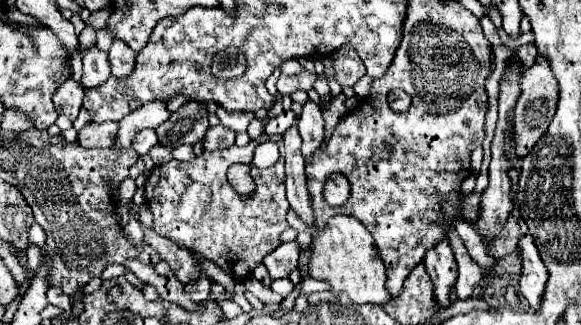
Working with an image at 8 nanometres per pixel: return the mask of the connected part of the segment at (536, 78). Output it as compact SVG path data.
M539 56L533 66L523 72L521 76L521 96L515 106L515 118L513 118L513 134L515 134L515 154L517 158L525 158L535 142L545 134L549 122L553 120L557 108L557 80L553 78L553 72L549 70L549 64Z

